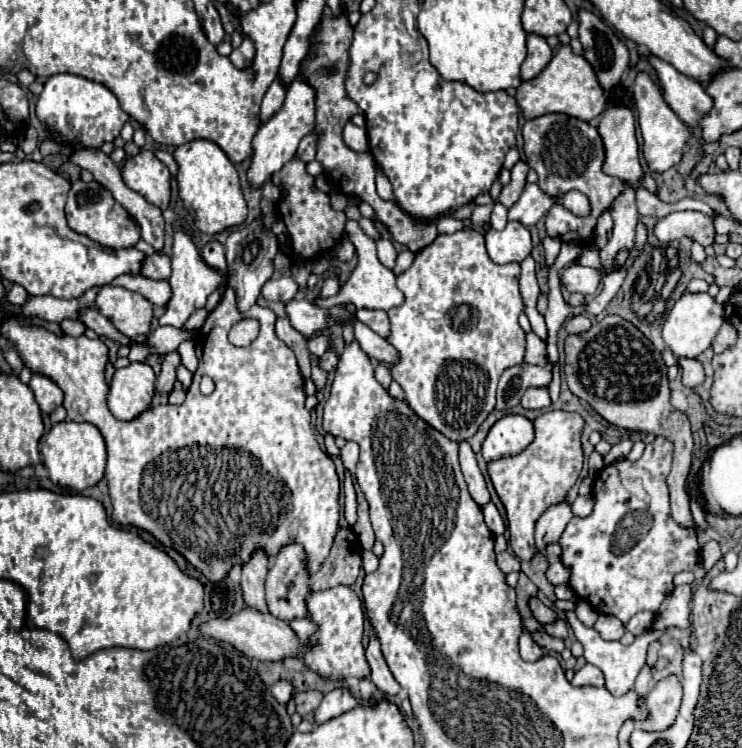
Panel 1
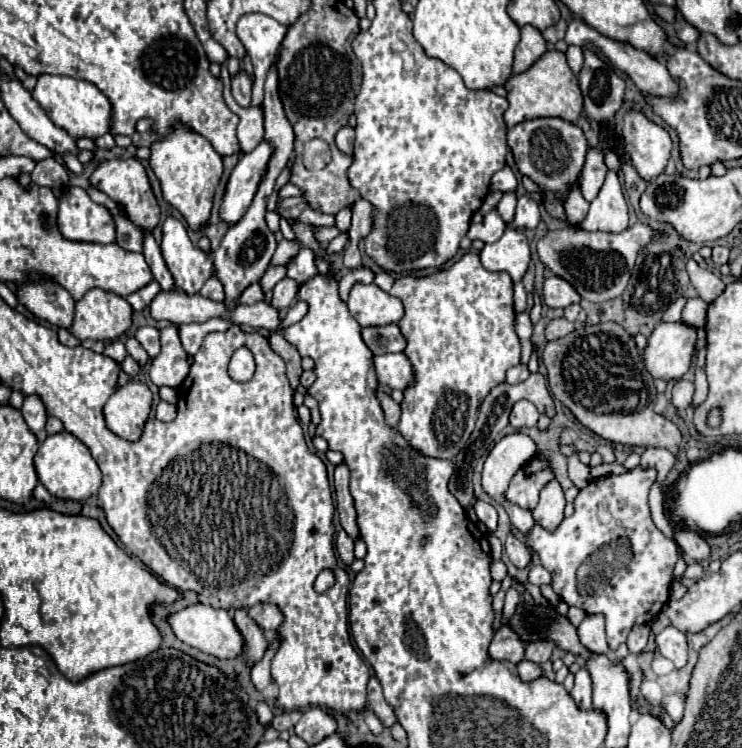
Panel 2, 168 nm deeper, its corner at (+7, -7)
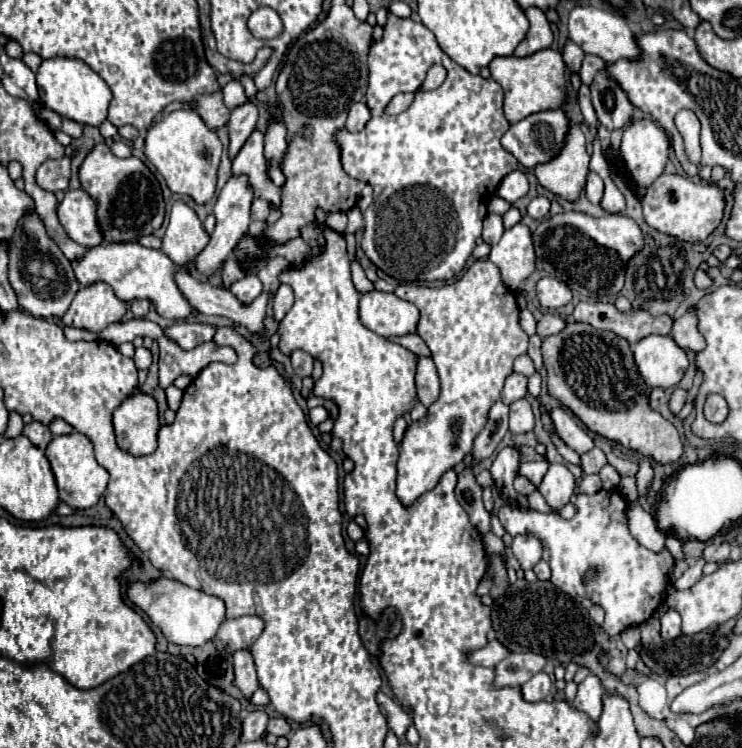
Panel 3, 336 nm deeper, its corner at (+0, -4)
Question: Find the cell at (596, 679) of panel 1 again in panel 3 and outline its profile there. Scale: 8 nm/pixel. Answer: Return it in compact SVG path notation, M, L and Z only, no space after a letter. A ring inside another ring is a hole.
M589 673L585 677L583 683L579 683L579 691L577 691L577 697L573 701L573 707L579 709L579 711L585 711L593 721L599 719L601 715L601 695L603 695L603 685L601 681L597 679L597 675Z

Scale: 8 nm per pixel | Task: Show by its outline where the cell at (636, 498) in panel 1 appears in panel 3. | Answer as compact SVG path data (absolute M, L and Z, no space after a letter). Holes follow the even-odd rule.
M597 491L593 495L579 493L575 501L577 513L573 519L563 519L557 513L539 513L539 511L525 511L517 509L517 505L503 505L497 513L505 531L515 535L535 535L543 543L543 559L551 565L551 583L571 597L591 599L595 605L605 609L605 623L603 629L607 635L619 635L627 627L637 627L653 617L657 607L665 601L665 591L669 587L669 569L673 567L675 559L667 547L661 551L651 551L637 543L637 539L629 531L627 521L627 501L621 497L619 491Z

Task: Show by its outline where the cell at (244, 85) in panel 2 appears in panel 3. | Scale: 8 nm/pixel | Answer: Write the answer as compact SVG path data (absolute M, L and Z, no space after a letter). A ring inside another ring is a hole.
M251 99L231 111L231 119L229 119L229 125L227 125L229 127L229 137L231 137L231 147L229 147L229 157L231 159L239 153L239 149L243 147L243 143L247 141L247 137L255 129L257 117L259 117L257 105Z

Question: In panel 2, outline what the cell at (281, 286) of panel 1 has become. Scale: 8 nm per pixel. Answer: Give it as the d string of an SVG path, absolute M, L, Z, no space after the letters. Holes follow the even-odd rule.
M256 282L256 284L250 284L250 288L246 288L246 290L240 294L238 300L240 300L242 304L254 304L254 302L264 300L264 292L262 292L260 284Z

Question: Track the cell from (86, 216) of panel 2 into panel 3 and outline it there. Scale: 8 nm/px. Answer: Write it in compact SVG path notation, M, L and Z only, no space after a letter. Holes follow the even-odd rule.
M83 189L65 195L57 207L57 217L75 243L83 247L103 243L103 231L97 221L97 201Z

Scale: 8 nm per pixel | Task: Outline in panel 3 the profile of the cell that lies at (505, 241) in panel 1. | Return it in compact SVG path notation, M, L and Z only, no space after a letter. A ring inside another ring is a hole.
M517 223L513 229L507 229L501 241L493 245L489 259L501 269L505 285L511 291L517 291L519 285L535 271L535 249L529 227Z

